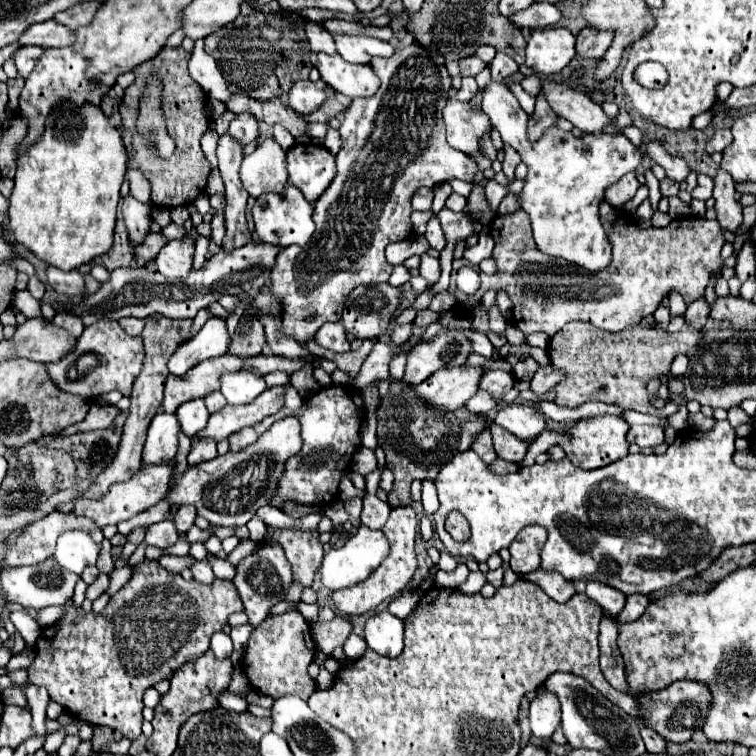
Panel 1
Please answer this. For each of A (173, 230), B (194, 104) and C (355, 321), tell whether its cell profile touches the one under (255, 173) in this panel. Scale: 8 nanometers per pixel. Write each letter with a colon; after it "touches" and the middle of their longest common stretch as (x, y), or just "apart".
A: apart
B: apart
C: apart

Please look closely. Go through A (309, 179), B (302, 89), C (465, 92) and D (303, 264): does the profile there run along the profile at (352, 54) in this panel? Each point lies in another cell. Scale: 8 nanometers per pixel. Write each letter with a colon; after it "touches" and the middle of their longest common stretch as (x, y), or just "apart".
A: apart
B: apart
C: apart
D: touches (382, 56)

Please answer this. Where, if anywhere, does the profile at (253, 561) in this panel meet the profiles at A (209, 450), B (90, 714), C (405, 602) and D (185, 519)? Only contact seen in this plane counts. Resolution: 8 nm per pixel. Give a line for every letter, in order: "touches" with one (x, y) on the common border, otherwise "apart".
A: apart
B: touches (238, 595)
C: apart
D: apart

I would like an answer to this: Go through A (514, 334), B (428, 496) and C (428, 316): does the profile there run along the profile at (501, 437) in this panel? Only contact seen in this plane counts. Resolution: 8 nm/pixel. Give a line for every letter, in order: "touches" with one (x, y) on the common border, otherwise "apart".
A: apart
B: apart
C: apart

